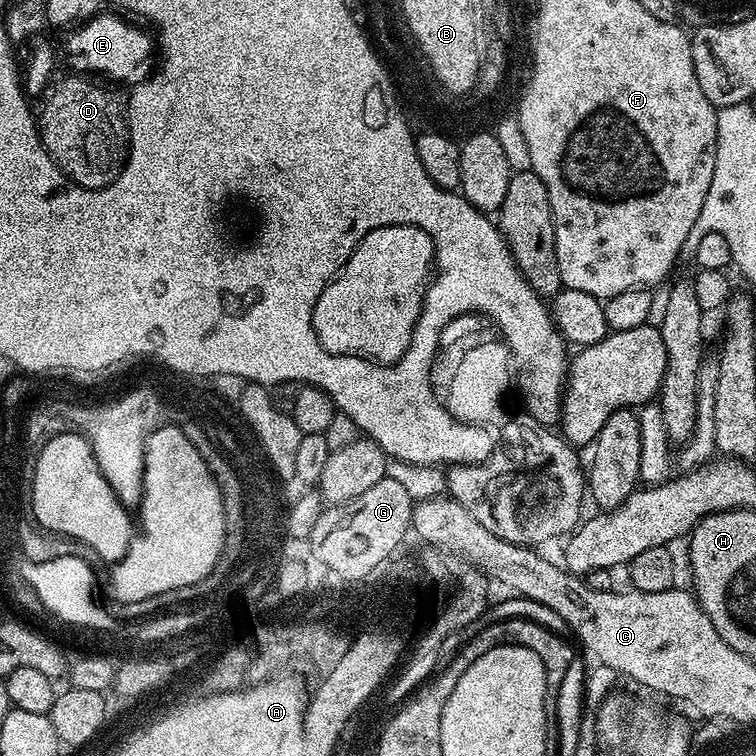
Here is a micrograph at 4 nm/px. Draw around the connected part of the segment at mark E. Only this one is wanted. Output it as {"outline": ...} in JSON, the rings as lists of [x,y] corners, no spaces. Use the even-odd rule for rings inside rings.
{"outline":[[[97,14],[85,19],[81,28],[71,29],[73,32],[69,34],[64,48],[68,51],[68,60],[76,67],[73,69],[77,73],[95,74],[97,77],[109,76],[112,80],[121,80],[122,83],[128,84],[127,86],[135,86],[149,79],[154,71],[154,36],[151,31],[143,32],[116,16],[119,15]]]}

